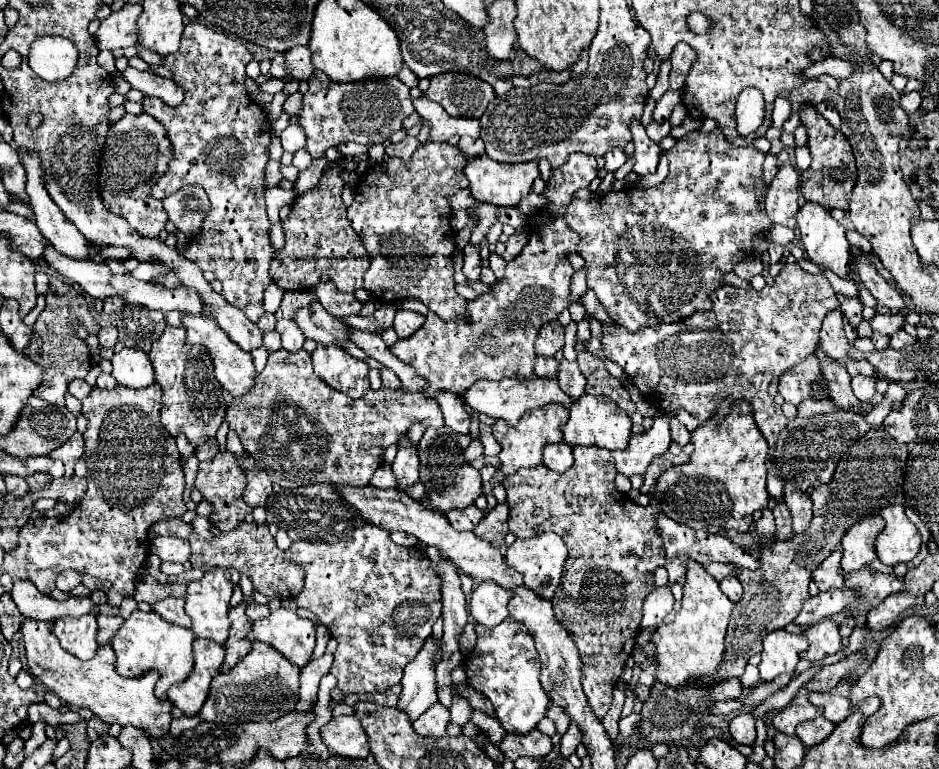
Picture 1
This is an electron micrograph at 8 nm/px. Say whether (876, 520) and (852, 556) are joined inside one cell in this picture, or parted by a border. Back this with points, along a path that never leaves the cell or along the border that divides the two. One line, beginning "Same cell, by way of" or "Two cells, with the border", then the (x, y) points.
Same cell, by way of (860, 535)

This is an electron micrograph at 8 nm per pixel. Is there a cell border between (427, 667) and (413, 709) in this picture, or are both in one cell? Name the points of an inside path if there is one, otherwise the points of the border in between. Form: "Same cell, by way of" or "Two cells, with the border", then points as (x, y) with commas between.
Same cell, by way of (418, 700)

